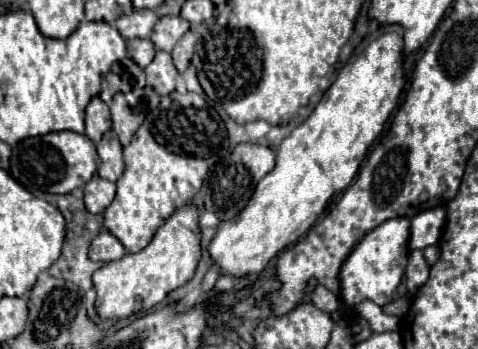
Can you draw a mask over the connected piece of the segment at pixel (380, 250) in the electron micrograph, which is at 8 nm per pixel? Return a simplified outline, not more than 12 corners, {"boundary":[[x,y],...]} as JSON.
{"boundary":[[409,220],[367,234],[341,268],[341,302],[391,300],[407,266]]}

